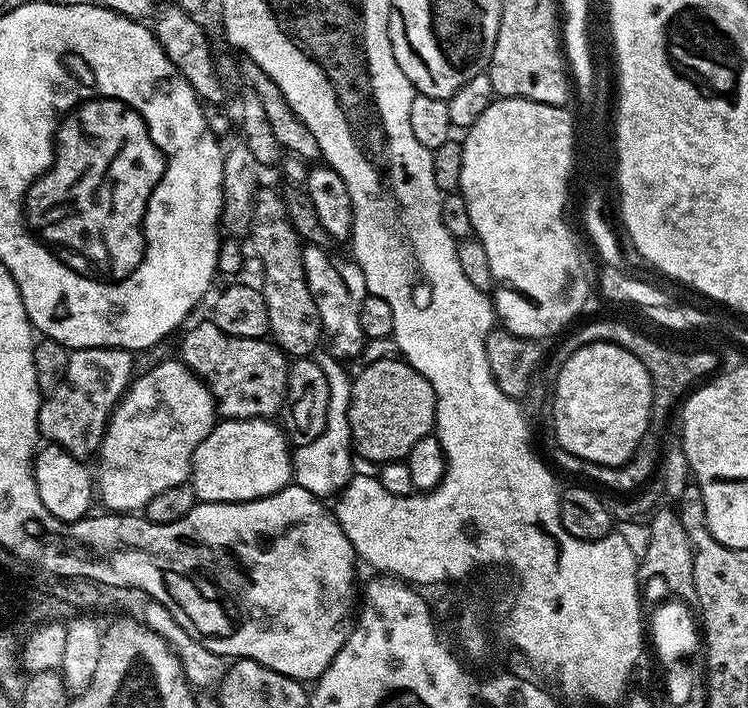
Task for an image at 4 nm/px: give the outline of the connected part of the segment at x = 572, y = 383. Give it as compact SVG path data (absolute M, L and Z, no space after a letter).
M597 342L582 346L582 350L574 353L565 364L559 365L558 371L556 393L552 396L555 443L591 464L605 464L611 468L627 464L652 422L652 379L646 366L642 366L642 362L638 362L638 358L622 346Z

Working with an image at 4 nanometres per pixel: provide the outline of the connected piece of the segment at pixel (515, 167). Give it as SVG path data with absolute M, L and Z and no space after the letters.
M513 96L497 98L490 106L486 106L486 114L482 114L482 118L478 118L478 122L474 122L474 126L467 129L465 136L468 137L463 137L462 140L461 182L458 192L464 197L466 209L469 210L475 239L480 241L482 250L486 250L486 259L490 261L490 274L495 284L494 312L503 327L515 336L524 336L527 340L544 342L547 341L547 336L559 337L573 323L571 320L583 310L584 303L588 300L588 276L584 273L583 262L580 261L580 248L568 229L569 221L560 215L560 200L564 200L564 179L568 176L568 156L572 148L572 139L577 137L568 110L564 106L539 104L533 100L519 100Z

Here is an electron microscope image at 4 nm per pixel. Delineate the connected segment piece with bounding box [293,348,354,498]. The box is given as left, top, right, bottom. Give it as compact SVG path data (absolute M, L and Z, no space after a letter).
M322 348L314 352L312 359L322 366L322 372L329 383L330 399L327 407L326 430L310 442L310 445L298 447L293 451L293 479L300 488L310 491L315 496L330 498L347 487L354 474L352 469L354 449L349 420L353 377L350 372L349 374L346 372L347 367L333 358L327 349Z

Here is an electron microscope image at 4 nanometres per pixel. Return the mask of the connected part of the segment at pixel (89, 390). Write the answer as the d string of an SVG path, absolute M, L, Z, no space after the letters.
M124 348L75 349L69 355L62 386L40 401L40 436L79 460L87 461L88 456L95 457L104 440L104 431L108 429L108 419L134 379L132 360L133 353Z

